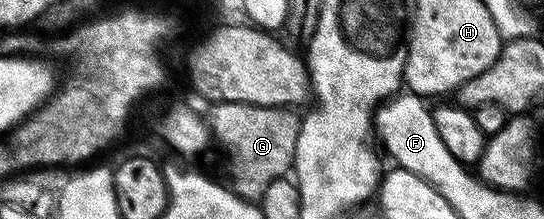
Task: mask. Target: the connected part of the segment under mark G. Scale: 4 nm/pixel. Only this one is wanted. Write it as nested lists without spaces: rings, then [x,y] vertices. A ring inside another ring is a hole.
[[[218,102],[211,109],[210,130],[215,141],[217,138],[224,145],[228,170],[232,173],[231,189],[242,198],[260,199],[268,185],[293,169],[301,115],[292,108],[250,103]]]

